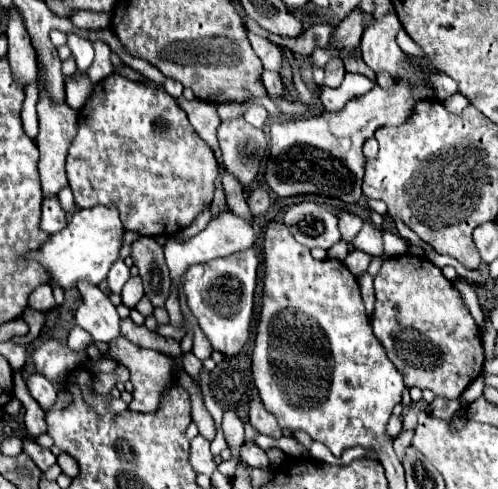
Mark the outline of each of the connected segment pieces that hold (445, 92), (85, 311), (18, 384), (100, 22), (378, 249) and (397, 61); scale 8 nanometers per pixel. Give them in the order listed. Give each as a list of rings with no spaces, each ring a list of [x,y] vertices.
[[[433,72],[431,80],[435,82],[435,94],[437,94],[439,100],[445,100],[447,96],[451,96],[451,94],[455,94],[459,90],[457,84],[449,76],[445,76],[445,74],[435,74]]]
[[[81,280],[77,288],[81,292],[81,304],[75,312],[77,324],[87,330],[95,342],[111,342],[119,338],[119,316],[109,296],[87,280]]]
[[[25,366],[13,374],[13,382],[15,382],[15,398],[19,398],[19,400],[21,400],[21,404],[25,406],[25,426],[27,426],[29,436],[31,436],[31,438],[37,438],[39,434],[45,434],[45,432],[47,432],[45,412],[41,410],[41,406],[39,406],[39,404],[33,400],[33,396],[29,394],[29,390],[27,390],[27,386],[25,386],[25,380],[23,380],[23,370],[25,370]]]
[[[79,10],[73,12],[69,18],[77,28],[85,28],[85,30],[95,30],[95,28],[107,28],[111,24],[111,14],[95,14],[95,12],[87,12],[87,10]]]
[[[365,222],[361,232],[353,238],[353,246],[371,256],[381,256],[383,254],[383,236],[371,222]]]
[[[389,14],[385,18],[373,18],[367,22],[363,36],[361,36],[361,58],[367,66],[371,66],[375,72],[387,70],[393,76],[397,72],[407,72],[413,76],[413,68],[405,64],[405,54],[397,46],[397,32],[401,28],[401,22],[395,14]]]

